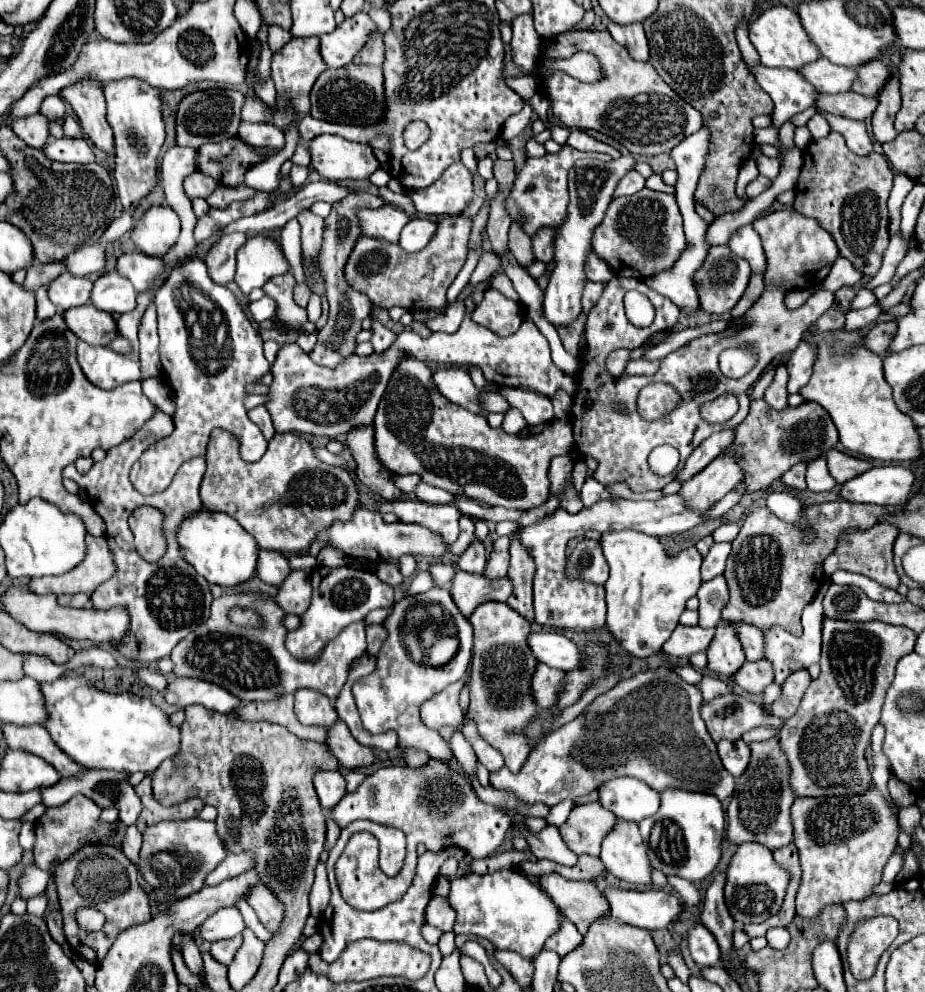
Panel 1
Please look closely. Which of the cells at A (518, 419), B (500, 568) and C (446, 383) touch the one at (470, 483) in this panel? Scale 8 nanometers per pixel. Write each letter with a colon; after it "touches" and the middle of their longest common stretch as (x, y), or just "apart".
A: touches (510, 432)
B: apart
C: touches (449, 400)

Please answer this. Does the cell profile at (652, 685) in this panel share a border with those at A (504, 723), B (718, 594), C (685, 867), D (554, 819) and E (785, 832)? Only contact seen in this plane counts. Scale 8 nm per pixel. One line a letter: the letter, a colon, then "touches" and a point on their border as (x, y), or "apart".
A: touches (521, 767)
B: apart
C: touches (694, 791)
D: touches (564, 800)
E: touches (734, 787)

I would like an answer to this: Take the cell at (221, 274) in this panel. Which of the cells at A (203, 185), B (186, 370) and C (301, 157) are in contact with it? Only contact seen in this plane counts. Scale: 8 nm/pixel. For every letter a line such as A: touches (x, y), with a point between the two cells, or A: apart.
A: apart
B: touches (208, 274)
C: apart

